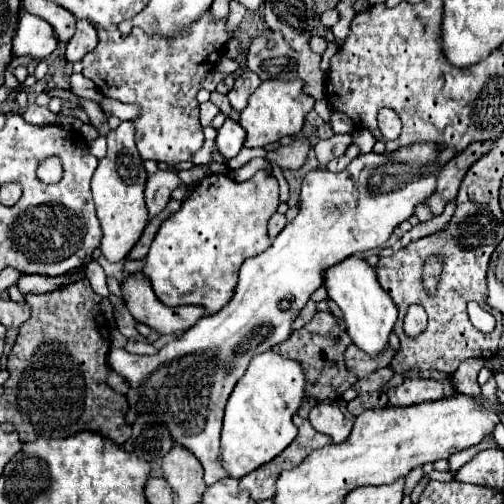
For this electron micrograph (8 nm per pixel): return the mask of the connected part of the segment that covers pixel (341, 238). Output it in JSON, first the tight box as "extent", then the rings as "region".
{"extent":[110,143,442,485],"region":[[[412,143],[392,153],[362,153],[340,173],[310,171],[302,183],[300,213],[282,229],[270,249],[244,261],[234,297],[222,311],[202,317],[154,357],[110,349],[110,369],[130,383],[128,405],[138,413],[158,409],[176,443],[200,459],[206,485],[230,477],[218,461],[222,415],[250,359],[290,337],[292,321],[310,295],[322,287],[324,269],[354,253],[380,247],[402,221],[414,215],[416,205],[426,203],[436,191],[436,177],[442,171],[436,161],[440,151],[442,147],[436,143]]]}

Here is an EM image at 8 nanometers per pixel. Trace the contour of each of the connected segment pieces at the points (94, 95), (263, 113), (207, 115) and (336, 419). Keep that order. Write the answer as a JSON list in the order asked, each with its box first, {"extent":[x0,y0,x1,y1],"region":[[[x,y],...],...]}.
[{"extent":[70,73,104,103],"region":[[[82,73],[70,75],[70,89],[72,89],[72,93],[76,93],[78,97],[90,99],[90,101],[94,101],[94,103],[102,103],[102,99],[104,99],[104,95],[98,91],[98,87],[96,87],[90,79],[86,79]]]},{"extent":[240,81,314,147],"region":[[[264,81],[250,97],[246,109],[240,111],[240,125],[246,131],[244,147],[266,147],[268,143],[280,141],[286,135],[300,133],[306,113],[314,107],[314,99],[304,95],[304,83],[296,81]]]},{"extent":[200,103,218,127],"region":[[[202,103],[200,105],[200,121],[204,127],[212,127],[212,119],[218,115],[218,107],[214,103]]]},{"extent":[308,403,352,443],"region":[[[320,403],[320,405],[316,405],[310,411],[308,421],[312,423],[312,427],[318,433],[330,435],[334,443],[342,443],[352,431],[352,421],[338,409],[336,403]]]}]

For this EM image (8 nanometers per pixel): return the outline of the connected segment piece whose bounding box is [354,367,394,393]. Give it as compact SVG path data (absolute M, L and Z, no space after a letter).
M384 367L384 369L380 369L380 371L374 371L372 375L360 379L354 387L356 387L356 391L360 391L360 393L364 393L364 391L378 391L378 389L382 389L382 387L386 385L386 381L388 381L392 375L394 375L394 371L392 371L390 367Z

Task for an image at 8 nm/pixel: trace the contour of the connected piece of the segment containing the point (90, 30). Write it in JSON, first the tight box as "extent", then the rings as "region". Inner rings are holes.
{"extent":[66,21,98,63],"region":[[[78,21],[78,29],[76,35],[68,41],[68,49],[66,49],[66,59],[70,63],[80,61],[86,53],[92,51],[92,47],[98,45],[98,33],[94,29],[94,25],[90,21]]]}

